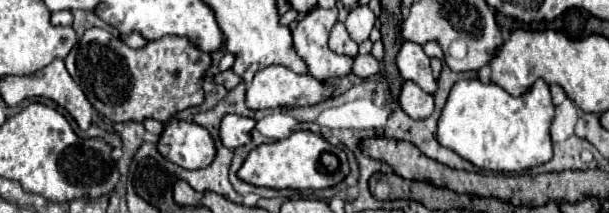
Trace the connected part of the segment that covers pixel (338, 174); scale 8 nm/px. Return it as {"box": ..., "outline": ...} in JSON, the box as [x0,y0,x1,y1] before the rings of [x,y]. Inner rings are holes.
{"box":[237,129,349,189],"outline":[[[307,129],[293,131],[289,137],[255,147],[243,161],[237,177],[255,187],[271,189],[325,189],[341,183],[349,173],[347,157],[339,147],[327,143],[321,135]]]}

